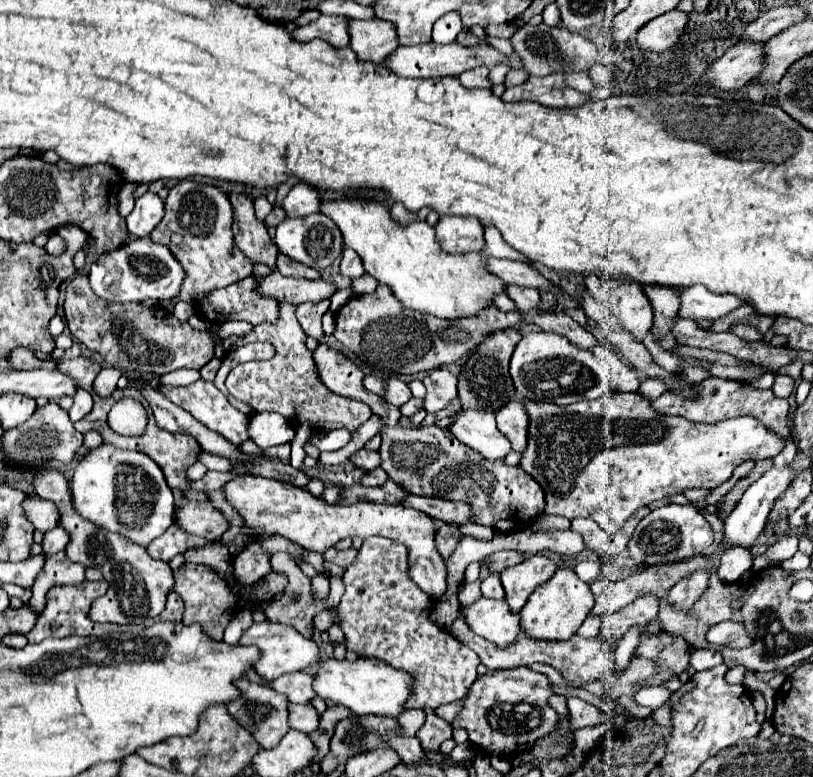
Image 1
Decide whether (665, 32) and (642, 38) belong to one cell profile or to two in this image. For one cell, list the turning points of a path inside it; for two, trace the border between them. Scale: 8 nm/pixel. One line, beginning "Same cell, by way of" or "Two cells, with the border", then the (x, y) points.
Same cell, by way of (654, 34)

